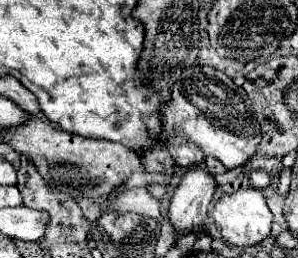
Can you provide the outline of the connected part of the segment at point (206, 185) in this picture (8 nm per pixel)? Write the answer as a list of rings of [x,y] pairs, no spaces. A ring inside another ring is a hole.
[[[193,168],[183,174],[175,188],[173,202],[169,204],[169,216],[177,234],[183,234],[203,222],[215,190],[217,182],[205,170]]]

